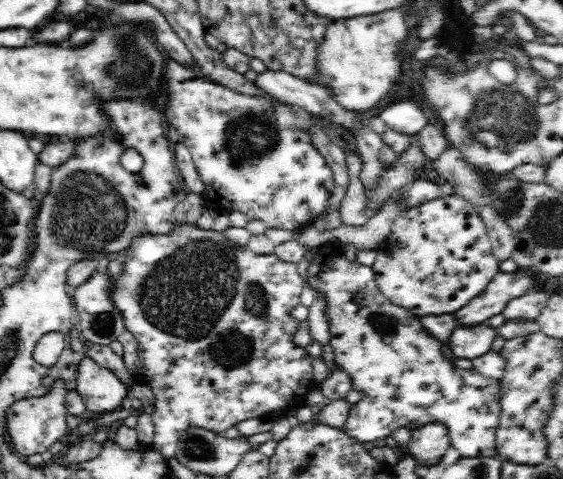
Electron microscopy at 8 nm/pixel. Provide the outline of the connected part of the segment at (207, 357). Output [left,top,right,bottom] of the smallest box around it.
[110,224,314,460]

